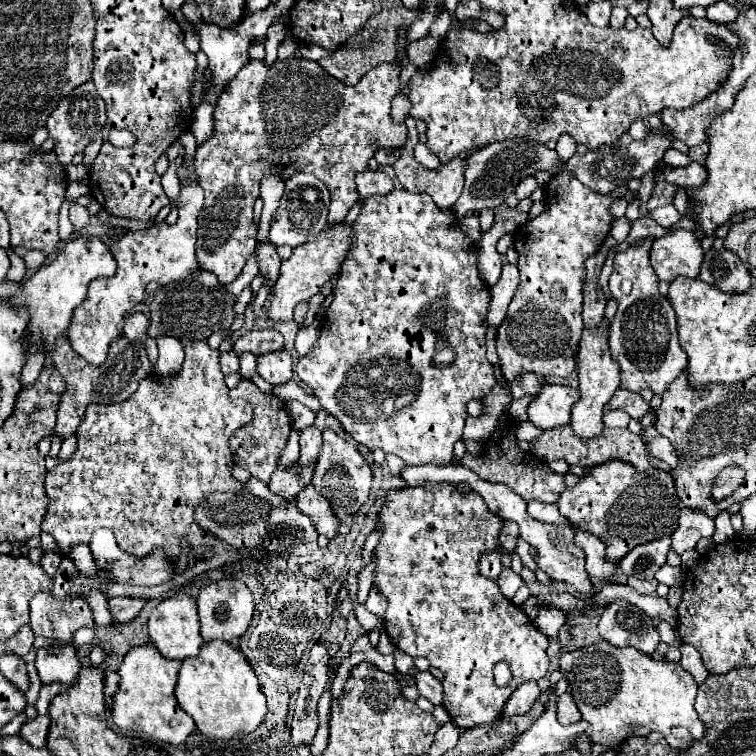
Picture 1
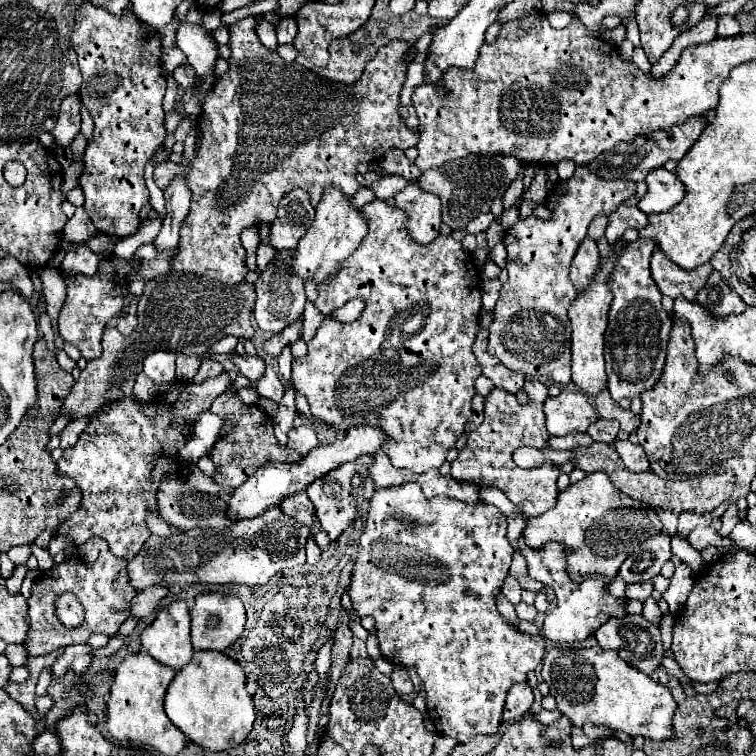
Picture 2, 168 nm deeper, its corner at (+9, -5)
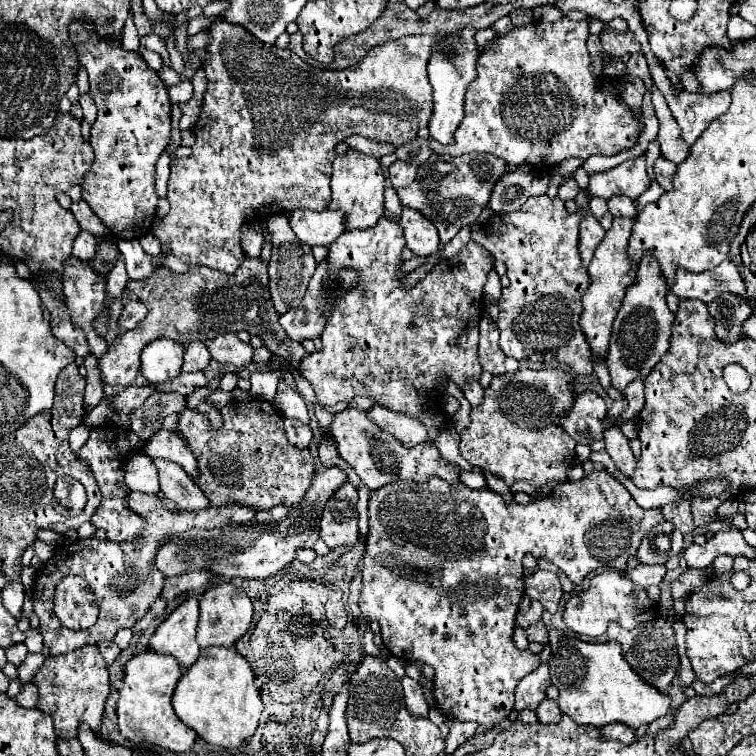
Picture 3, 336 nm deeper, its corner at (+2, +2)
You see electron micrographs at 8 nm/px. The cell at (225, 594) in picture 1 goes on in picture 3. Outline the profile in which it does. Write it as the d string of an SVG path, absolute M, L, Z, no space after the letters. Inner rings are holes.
M227 583L205 591L201 599L201 617L199 617L197 627L199 647L211 647L211 645L233 647L235 641L247 633L251 625L251 617L253 617L253 605L245 591L239 591L237 587L227 585Z

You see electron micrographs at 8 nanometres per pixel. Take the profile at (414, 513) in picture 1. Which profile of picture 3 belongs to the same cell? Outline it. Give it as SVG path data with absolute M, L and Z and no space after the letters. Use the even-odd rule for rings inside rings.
M593 471L577 483L565 481L563 485L555 487L553 493L547 495L545 499L535 499L535 501L529 501L527 505L519 505L515 501L505 503L499 493L495 493L487 487L473 491L463 483L451 485L437 477L429 479L427 483L399 481L395 485L385 485L383 489L373 491L369 497L369 535L367 535L367 549L363 555L363 569L361 569L363 571L363 589L359 595L359 609L367 621L379 621L383 643L395 657L399 657L399 659L405 657L407 661L423 661L435 669L435 681L433 681L435 691L433 693L435 693L437 705L443 715L447 715L451 719L459 719L459 721L475 721L479 725L493 727L493 725L499 725L505 717L509 717L509 713L513 711L513 703L515 703L513 691L515 691L517 683L523 679L523 675L535 671L541 663L539 655L527 655L525 651L519 651L513 643L513 637L507 637L507 635L513 635L513 619L519 609L519 601L523 599L523 561L521 559L527 553L531 553L535 559L549 559L571 579L571 583L575 587L579 587L583 577L595 569L611 567L611 569L623 571L627 567L627 559L637 551L643 533L647 533L647 527L641 525L645 521L643 517L663 517L663 513L661 513L661 509L639 507L635 503L635 499L631 497L631 493L607 471ZM483 501L487 501L491 505L485 509ZM485 525L487 525L487 529L485 529Z

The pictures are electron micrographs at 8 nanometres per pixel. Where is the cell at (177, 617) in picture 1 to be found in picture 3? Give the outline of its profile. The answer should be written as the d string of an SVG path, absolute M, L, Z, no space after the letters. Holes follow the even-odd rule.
M195 597L185 599L155 631L151 637L151 649L155 653L173 655L181 667L191 667L201 647L195 641L195 629L199 619L199 601Z

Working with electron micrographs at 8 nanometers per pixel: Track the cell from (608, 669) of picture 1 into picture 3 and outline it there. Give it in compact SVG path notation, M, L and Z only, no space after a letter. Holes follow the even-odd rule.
M543 613L543 623L549 631L551 645L551 681L561 693L557 703L559 709L573 721L593 727L605 727L607 723L619 721L637 729L639 725L647 725L669 711L669 695L659 693L641 681L641 677L623 659L621 645L617 641L585 643L569 637L551 625L549 613Z

